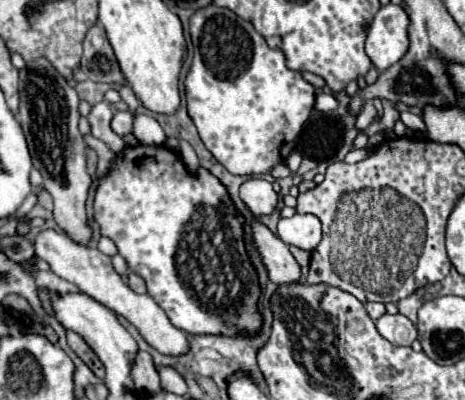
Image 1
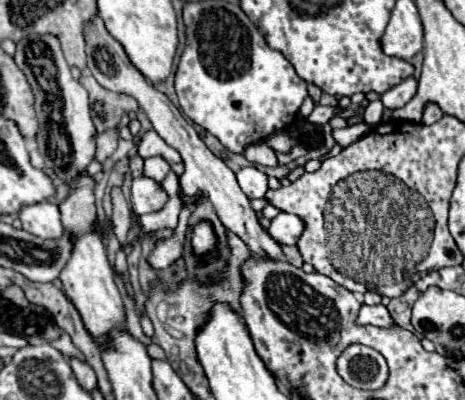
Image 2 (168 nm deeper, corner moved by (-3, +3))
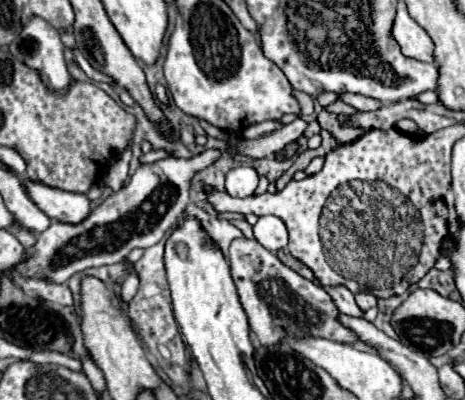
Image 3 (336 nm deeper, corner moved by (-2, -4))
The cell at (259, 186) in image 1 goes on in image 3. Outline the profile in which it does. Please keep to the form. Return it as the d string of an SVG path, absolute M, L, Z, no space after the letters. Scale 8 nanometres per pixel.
M236 166L226 174L224 186L230 196L238 196L238 198L252 196L258 186L258 172L248 166Z

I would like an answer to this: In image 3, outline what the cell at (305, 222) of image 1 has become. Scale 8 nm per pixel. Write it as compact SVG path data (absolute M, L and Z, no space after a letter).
M260 216L258 222L254 224L254 238L270 252L286 248L286 244L288 244L286 226L276 216Z

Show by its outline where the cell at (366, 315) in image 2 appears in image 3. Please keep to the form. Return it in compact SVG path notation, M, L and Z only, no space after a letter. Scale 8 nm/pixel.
M330 286L330 288L324 288L330 298L334 300L336 308L348 316L362 316L362 310L356 306L354 302L354 294L346 288L346 286Z

